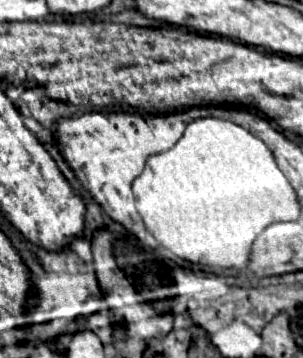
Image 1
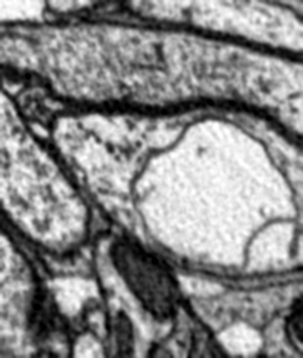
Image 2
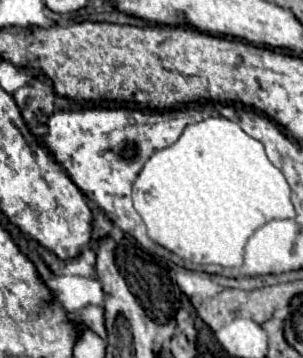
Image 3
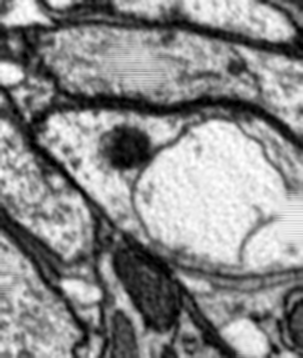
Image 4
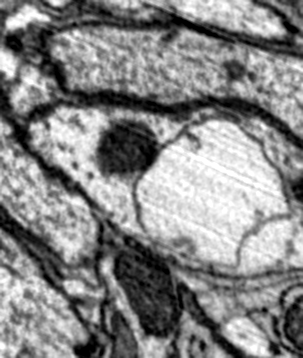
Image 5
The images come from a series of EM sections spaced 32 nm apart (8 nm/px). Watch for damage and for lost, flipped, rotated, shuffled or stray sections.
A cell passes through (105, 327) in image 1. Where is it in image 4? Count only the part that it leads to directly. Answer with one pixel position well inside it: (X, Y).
(93, 316)

